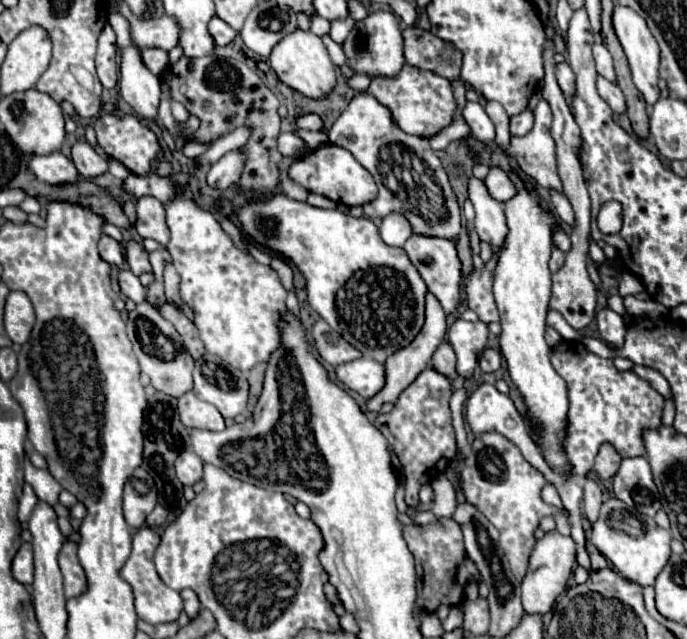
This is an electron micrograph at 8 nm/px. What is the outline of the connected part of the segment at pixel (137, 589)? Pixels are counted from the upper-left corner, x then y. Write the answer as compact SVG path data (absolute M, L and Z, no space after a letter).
M141 527L135 535L133 535L133 551L131 557L127 559L127 563L121 569L121 577L133 587L133 595L135 595L135 613L139 619L147 621L147 623L167 623L167 621L177 621L179 613L183 611L183 599L181 595L163 585L161 577L155 571L155 563L153 563L153 555L155 549L159 547L159 535L151 529L151 527Z

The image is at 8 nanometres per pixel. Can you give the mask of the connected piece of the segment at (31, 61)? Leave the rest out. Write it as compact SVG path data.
M33 25L19 33L7 47L7 57L1 65L1 95L27 91L35 87L51 59L51 39L47 31Z

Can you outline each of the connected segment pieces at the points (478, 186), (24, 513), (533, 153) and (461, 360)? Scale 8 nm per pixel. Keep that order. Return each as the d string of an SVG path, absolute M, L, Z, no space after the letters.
M471 177L469 179L469 199L475 207L475 229L481 241L489 241L489 245L503 249L503 241L507 239L507 219L503 213L503 205L495 201L485 183Z
M23 485L23 495L21 495L21 499L19 499L19 511L17 511L17 517L19 517L19 521L23 523L23 521L29 521L29 517L31 517L31 509L35 507L35 503L37 503L37 497L35 497L35 491L31 489L31 485Z
M545 101L535 107L535 125L523 137L511 137L511 153L517 157L523 173L545 189L563 193L561 179L557 175L555 141L549 133L551 109Z
M455 319L447 331L449 343L457 355L457 373L463 379L469 379L477 365L477 353L481 353L487 345L487 325L483 321L463 321Z

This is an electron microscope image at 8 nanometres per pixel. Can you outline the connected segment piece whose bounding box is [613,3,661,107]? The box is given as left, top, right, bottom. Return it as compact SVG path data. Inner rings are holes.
M615 3L615 11L613 11L613 27L615 33L619 37L619 43L629 59L629 67L633 73L633 83L635 87L641 91L645 103L651 107L655 105L655 101L659 99L659 45L655 41L655 37L651 35L647 23L643 21L643 17L639 17L633 9L623 7L619 3Z

